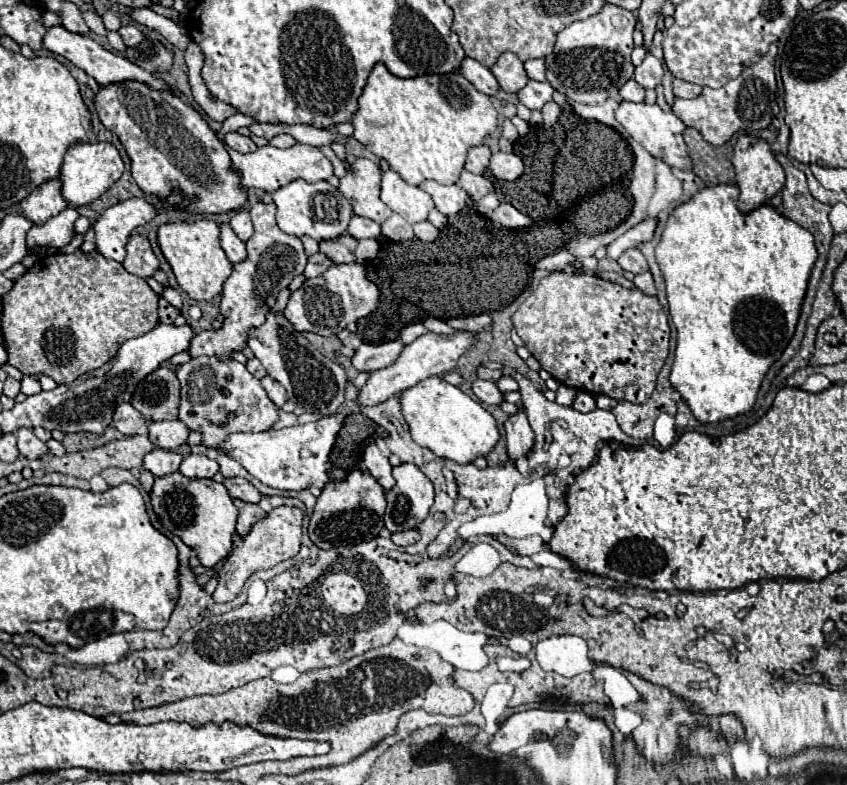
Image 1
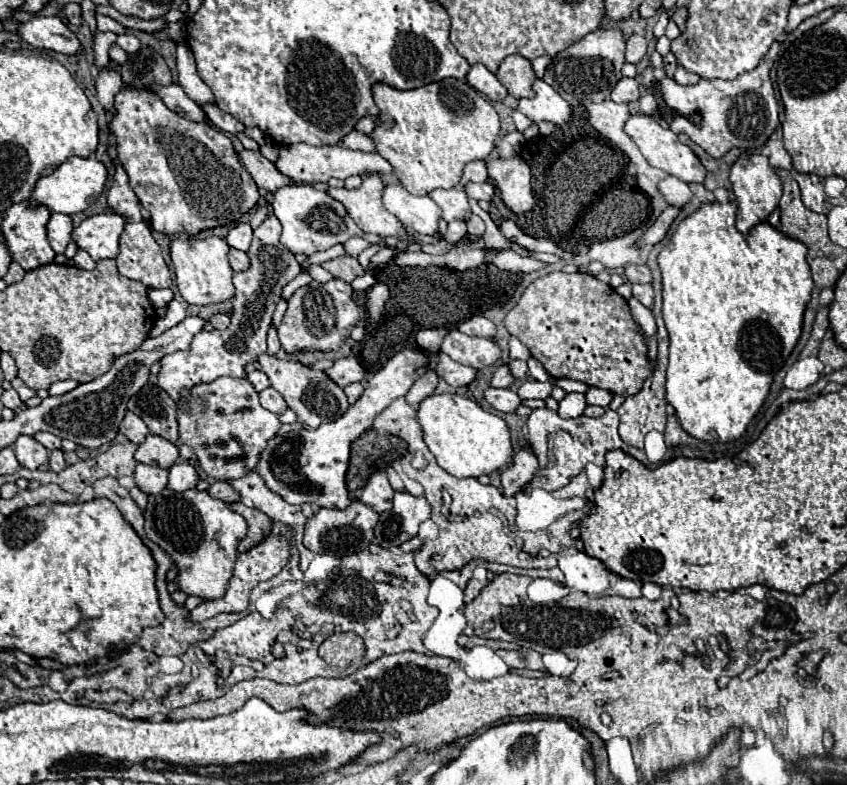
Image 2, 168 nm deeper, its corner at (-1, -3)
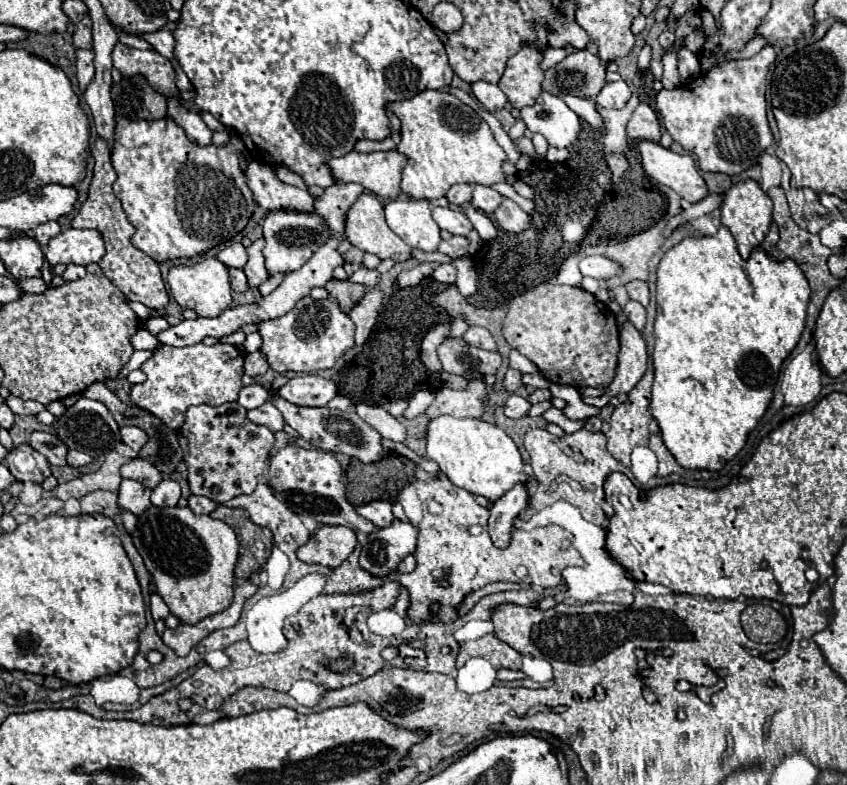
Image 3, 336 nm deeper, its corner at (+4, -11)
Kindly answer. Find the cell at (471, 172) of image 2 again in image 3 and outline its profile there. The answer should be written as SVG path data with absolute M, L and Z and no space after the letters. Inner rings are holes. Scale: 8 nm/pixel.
M454 185L448 193L446 193L446 199L454 205L464 205L472 199L472 187L470 185Z

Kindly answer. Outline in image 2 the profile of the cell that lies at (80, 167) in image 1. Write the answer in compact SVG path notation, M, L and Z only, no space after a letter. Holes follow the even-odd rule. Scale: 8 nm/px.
M71 157L63 165L59 165L51 175L41 177L37 181L29 201L33 205L45 205L53 213L73 215L73 213L85 211L103 193L105 183L107 183L107 167L99 159L95 159L95 157L87 157L87 159Z

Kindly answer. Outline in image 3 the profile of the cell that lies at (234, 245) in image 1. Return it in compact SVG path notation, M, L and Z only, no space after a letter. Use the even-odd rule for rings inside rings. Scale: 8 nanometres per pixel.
M230 269L230 285L236 293L248 291L248 279L246 279L242 269Z

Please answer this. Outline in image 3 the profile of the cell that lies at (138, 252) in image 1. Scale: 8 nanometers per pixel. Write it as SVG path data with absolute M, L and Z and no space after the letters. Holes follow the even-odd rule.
M98 139L94 143L92 157L94 157L96 165L94 165L94 177L92 177L92 183L90 183L90 189L88 189L88 197L82 203L80 211L76 213L76 217L72 219L70 225L74 229L96 229L96 231L100 231L102 239L104 239L104 245L106 245L106 253L104 253L104 257L100 259L98 265L104 271L104 275L126 295L126 299L138 301L138 303L144 303L150 309L162 311L168 305L166 285L162 281L158 263L130 243L134 227L126 219L126 215L122 211L122 205L120 205L120 201L116 199L116 195L112 191L112 183L116 181L116 173L114 173L112 163L110 163L110 147L104 139Z

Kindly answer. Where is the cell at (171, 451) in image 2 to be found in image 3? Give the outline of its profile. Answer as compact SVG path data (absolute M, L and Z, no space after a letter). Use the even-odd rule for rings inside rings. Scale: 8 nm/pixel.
M140 457L132 459L130 463L126 463L120 469L120 475L122 475L122 479L134 479L134 481L142 483L148 489L154 489L162 481L162 475L158 473L158 469L152 463L140 459Z

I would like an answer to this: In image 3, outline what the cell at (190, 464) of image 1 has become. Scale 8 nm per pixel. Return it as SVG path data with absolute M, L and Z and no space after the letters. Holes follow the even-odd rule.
M162 479L150 495L150 503L154 507L174 507L180 499L180 485L172 479Z

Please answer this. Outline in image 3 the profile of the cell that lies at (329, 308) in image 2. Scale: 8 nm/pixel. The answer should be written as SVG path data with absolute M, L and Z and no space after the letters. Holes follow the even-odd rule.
M304 297L286 315L272 321L262 321L258 325L258 333L262 337L260 351L266 355L270 369L276 373L316 373L330 369L354 347L354 323L344 311L340 311L338 303L328 299L318 301Z

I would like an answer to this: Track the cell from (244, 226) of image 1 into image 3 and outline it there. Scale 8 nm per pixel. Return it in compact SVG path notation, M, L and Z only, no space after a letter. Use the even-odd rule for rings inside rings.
M242 243L226 245L226 247L218 253L218 259L220 259L226 267L242 269L242 267L246 265L246 249L242 247Z

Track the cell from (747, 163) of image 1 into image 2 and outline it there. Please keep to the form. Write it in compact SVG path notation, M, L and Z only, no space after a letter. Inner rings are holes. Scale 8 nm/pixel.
M741 155L733 167L731 167L731 183L733 193L737 201L737 229L741 233L747 233L753 225L767 221L769 213L779 205L779 199L783 195L781 179L777 177L775 169L769 165L769 159L765 155Z

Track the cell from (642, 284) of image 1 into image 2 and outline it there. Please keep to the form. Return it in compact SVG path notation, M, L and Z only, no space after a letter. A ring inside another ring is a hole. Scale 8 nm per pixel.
M635 283L633 285L633 297L635 299L639 299L645 307L653 307L653 287L651 287L651 283Z

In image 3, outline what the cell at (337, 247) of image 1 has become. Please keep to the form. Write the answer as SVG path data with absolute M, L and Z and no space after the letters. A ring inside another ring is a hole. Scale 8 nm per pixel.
M336 279L328 281L326 283L326 291L332 297L336 297L338 305L340 305L340 309L344 313L348 313L362 299L362 295L364 295L364 287L358 285L358 283L352 283L348 279L346 281L336 281Z

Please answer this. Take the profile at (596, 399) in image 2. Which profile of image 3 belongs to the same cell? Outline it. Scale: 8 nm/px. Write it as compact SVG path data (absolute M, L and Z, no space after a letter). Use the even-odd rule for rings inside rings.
M626 321L620 333L620 353L618 353L618 365L616 375L612 383L607 387L606 393L598 399L594 397L584 397L582 401L588 405L598 405L604 407L612 395L618 393L628 393L644 375L646 371L646 343L642 335L636 331L636 327Z

